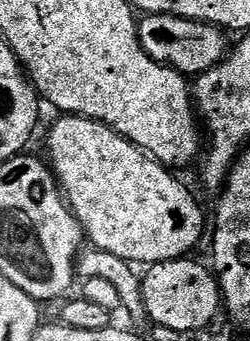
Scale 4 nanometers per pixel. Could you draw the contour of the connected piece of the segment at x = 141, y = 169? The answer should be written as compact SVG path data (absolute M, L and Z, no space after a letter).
M73 114L57 118L46 140L46 148L50 151L48 163L58 178L66 203L82 223L85 239L93 247L108 250L108 254L116 254L116 258L129 260L135 266L189 257L193 253L190 251L201 242L202 231L205 228L207 231L208 216L202 213L197 198L174 177L177 175L104 122Z

